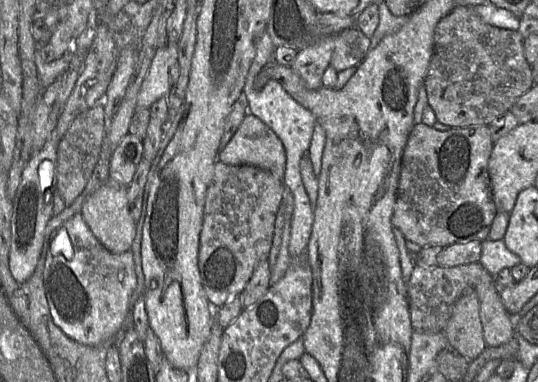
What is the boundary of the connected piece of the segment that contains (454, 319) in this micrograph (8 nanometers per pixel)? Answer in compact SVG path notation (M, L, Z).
M468 290L455 302L443 331L449 347L473 361L486 348L480 319L480 302L475 290Z

